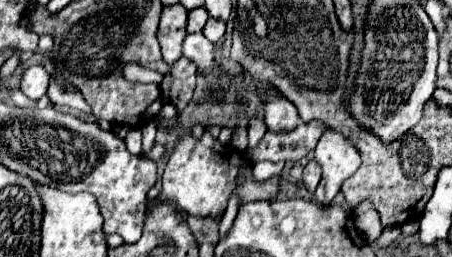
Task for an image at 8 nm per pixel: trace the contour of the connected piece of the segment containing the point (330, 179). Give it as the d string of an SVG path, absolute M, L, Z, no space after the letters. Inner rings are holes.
M325 130L315 148L315 160L323 168L323 180L313 194L317 202L327 206L341 190L341 184L361 166L361 152L357 152L357 148L353 148L349 138L341 136L341 132Z

